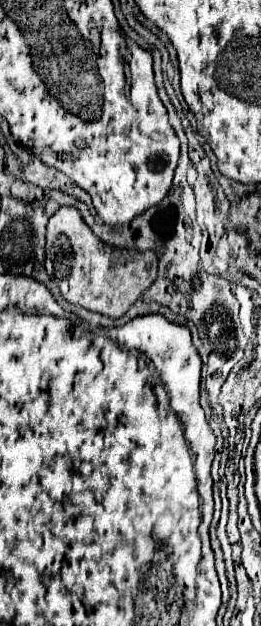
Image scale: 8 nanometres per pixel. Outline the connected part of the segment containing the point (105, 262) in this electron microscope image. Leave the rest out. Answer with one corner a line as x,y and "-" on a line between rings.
60,208
56,214
50,218
48,228
46,228
46,274
48,278
60,288
60,294
64,296
66,302
78,304
90,312
98,312
108,318
120,318
122,314
128,312
130,306
152,286
156,280
158,272
158,258
154,252
126,252
120,248
112,248
110,244
98,240
94,232
86,226
82,220
82,214
76,208

